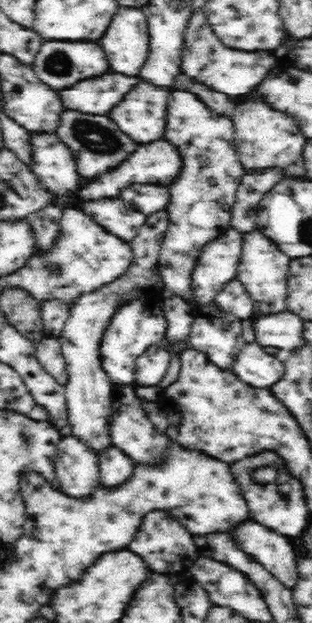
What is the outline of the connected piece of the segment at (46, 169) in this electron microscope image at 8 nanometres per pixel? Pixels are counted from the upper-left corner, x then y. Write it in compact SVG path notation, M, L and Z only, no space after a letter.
M32 134L34 164L30 170L46 190L68 196L82 188L84 177L78 173L77 158L70 147L55 134Z

